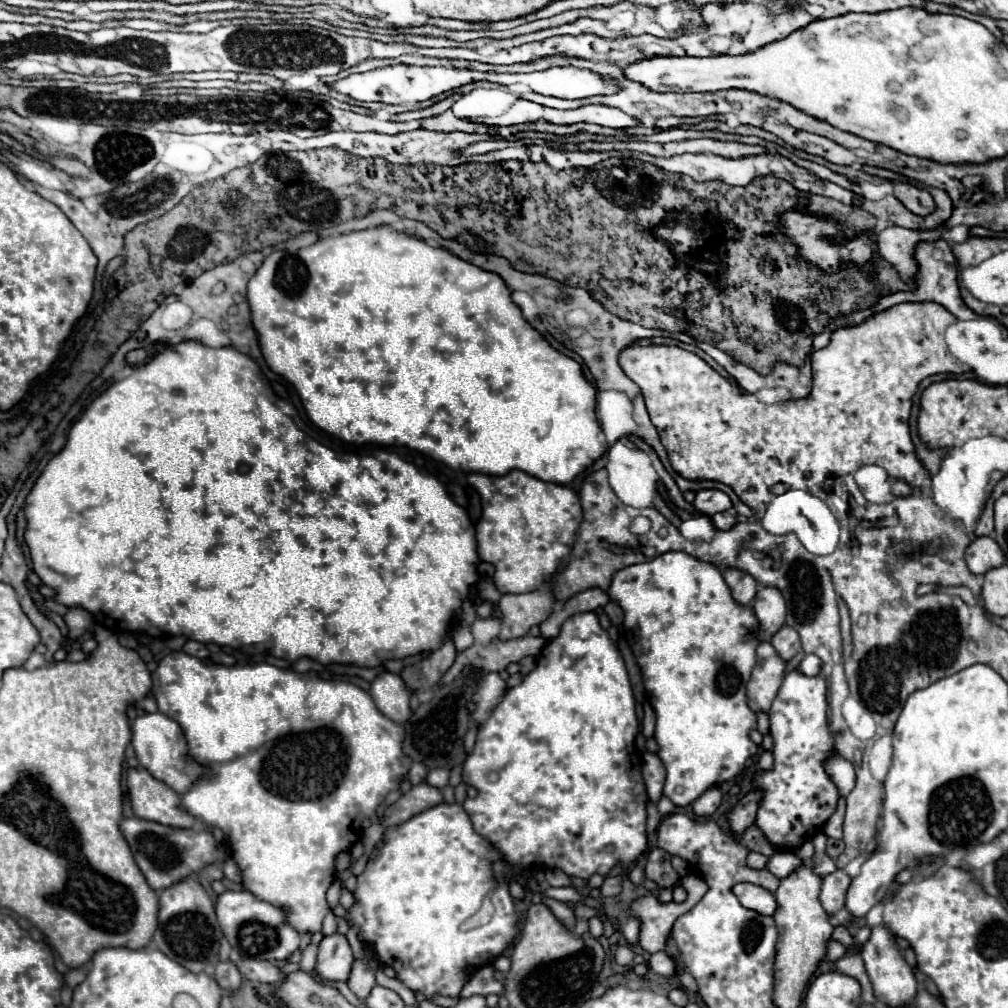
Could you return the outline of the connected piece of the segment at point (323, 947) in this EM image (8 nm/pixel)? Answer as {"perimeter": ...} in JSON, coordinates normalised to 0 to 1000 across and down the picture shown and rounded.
{"perimeter":[[[331,926],[317,934],[313,963],[325,973],[343,973],[349,961],[351,949],[343,928]]]}

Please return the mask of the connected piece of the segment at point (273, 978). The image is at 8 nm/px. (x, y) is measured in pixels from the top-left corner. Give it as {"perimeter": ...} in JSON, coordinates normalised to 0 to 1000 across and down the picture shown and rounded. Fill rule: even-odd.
{"perimeter":[[[246,951],[246,953],[238,953],[236,961],[238,961],[238,965],[248,975],[270,975],[270,977],[278,977],[284,971],[284,965],[276,957],[272,957],[268,953]]]}

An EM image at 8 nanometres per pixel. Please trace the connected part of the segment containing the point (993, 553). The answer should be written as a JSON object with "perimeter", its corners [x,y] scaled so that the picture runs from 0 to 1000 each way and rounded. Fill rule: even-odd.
{"perimeter":[[[968,533],[958,545],[960,564],[968,570],[980,568],[996,559],[996,549],[984,533]]]}

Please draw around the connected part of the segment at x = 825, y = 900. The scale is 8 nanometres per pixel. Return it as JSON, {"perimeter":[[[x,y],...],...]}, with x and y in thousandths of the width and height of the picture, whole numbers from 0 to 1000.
{"perimeter":[[[829,862],[827,866],[819,868],[815,872],[815,884],[813,884],[813,896],[821,906],[829,906],[837,900],[839,884],[843,880],[843,870],[837,862]]]}

